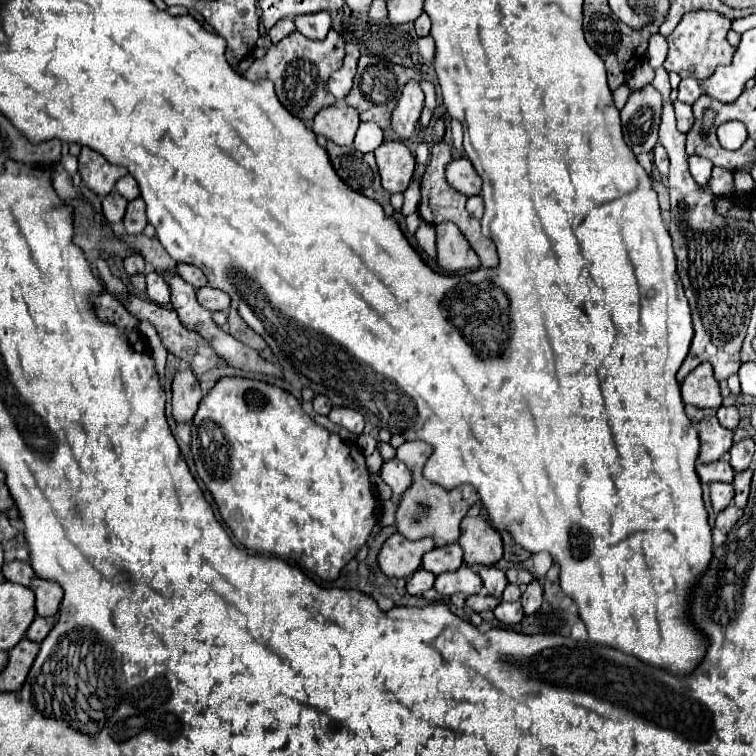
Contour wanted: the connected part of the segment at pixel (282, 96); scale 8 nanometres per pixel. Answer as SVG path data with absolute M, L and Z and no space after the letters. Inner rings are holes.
M331 29L327 39L323 41L311 41L295 31L281 43L271 45L263 59L253 61L253 65L245 71L245 77L249 81L257 79L273 81L281 105L301 121L311 121L323 107L337 103L337 99L331 97L331 93L327 91L327 81L329 75L343 65L343 57L345 57L345 41L337 31Z

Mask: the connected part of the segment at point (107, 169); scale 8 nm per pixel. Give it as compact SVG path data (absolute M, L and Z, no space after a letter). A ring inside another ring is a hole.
M83 147L79 155L79 175L83 183L99 197L105 197L113 191L115 183L127 175L125 167L111 165L103 155L97 151Z

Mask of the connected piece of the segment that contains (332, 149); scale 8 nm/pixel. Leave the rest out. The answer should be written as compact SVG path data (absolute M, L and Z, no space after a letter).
M327 141L325 151L327 151L337 175L353 191L377 201L383 207L387 217L393 215L393 207L389 203L389 193L381 187L373 153L359 153L353 147L339 147L331 141Z

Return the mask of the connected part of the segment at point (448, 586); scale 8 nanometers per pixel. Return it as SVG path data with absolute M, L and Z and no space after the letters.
M461 567L457 571L441 573L435 579L435 591L441 595L453 595L453 593L465 593L465 595L475 595L483 589L481 577L471 571L469 567Z

